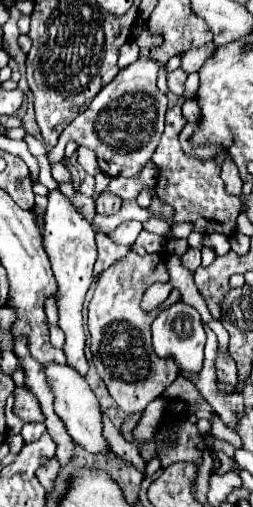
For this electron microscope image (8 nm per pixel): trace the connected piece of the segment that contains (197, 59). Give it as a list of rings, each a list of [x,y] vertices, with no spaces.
[[[210,41],[210,45],[202,45],[202,47],[198,47],[198,49],[190,49],[186,53],[181,54],[181,68],[184,69],[186,73],[194,73],[194,71],[198,71],[202,65],[204,65],[204,61],[212,55],[212,53],[216,51],[216,47],[212,45],[212,41]]]

